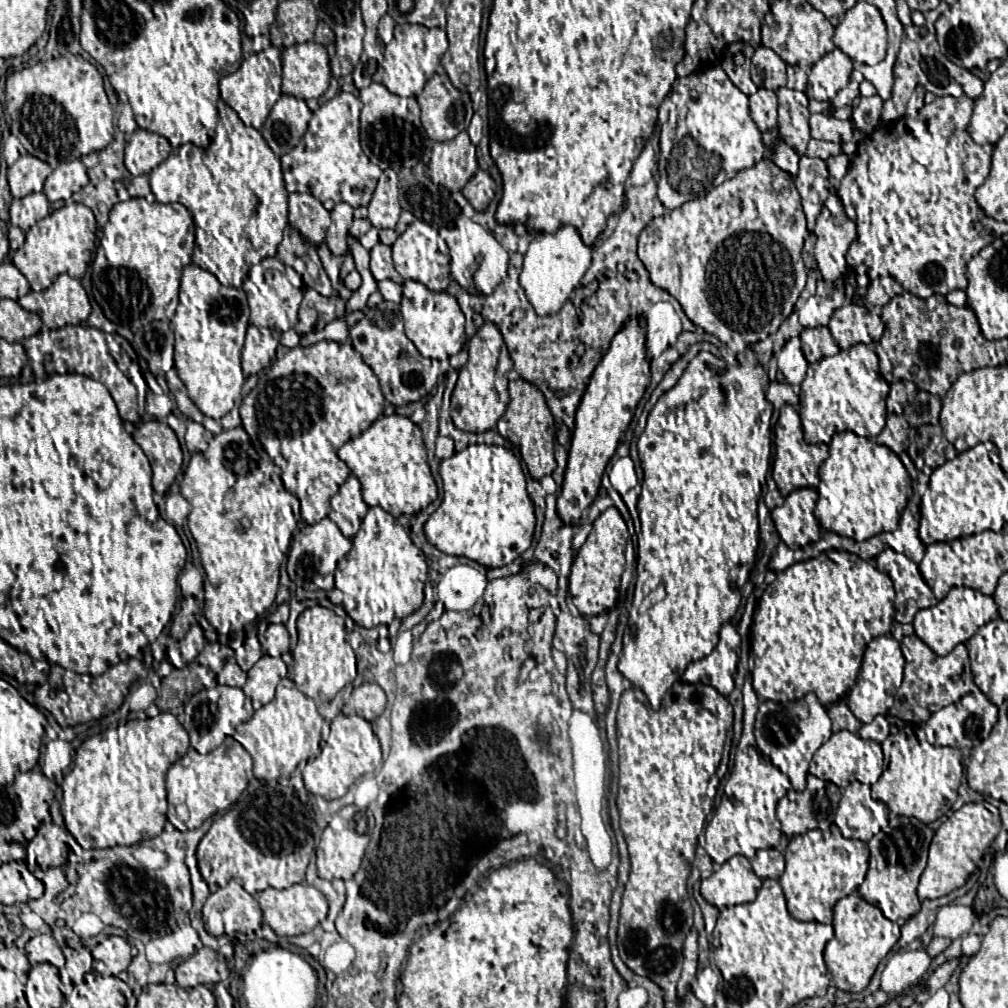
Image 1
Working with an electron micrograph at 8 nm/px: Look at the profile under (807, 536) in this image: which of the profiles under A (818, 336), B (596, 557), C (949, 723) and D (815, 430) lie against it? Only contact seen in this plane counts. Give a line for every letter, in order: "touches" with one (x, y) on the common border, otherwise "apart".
A: apart
B: apart
C: apart
D: apart

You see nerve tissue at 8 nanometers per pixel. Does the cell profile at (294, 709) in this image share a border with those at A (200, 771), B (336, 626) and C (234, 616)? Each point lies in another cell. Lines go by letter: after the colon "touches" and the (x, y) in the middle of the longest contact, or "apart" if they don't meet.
A: touches (247, 752)
B: touches (304, 694)
C: apart

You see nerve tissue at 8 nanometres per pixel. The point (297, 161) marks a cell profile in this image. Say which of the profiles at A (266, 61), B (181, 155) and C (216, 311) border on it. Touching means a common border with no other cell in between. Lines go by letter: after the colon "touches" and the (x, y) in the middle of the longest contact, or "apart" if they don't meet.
A: apart
B: touches (283, 176)
C: apart

